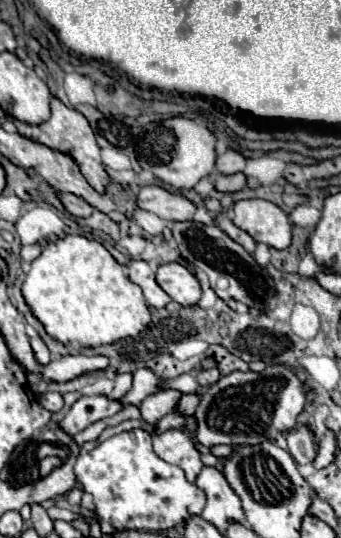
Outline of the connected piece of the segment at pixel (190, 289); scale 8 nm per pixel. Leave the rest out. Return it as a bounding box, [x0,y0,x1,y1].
[156,262,202,306]

